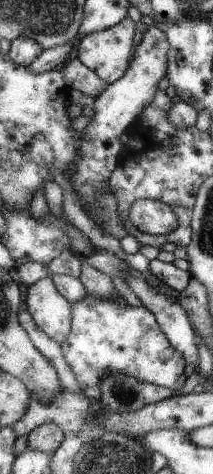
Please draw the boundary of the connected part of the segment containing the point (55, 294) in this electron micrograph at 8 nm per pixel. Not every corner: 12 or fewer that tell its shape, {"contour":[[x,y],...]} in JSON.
{"contour":[[46,277],[25,288],[26,308],[62,344],[73,303]]}

